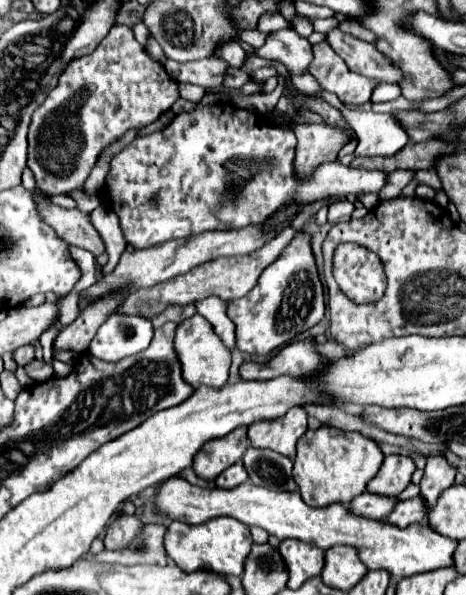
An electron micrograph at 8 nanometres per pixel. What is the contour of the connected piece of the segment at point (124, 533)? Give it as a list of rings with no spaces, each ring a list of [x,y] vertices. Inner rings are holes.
[[[116,515],[116,519],[110,523],[106,537],[104,537],[104,545],[106,549],[120,549],[126,547],[138,533],[140,533],[140,519],[136,515]]]

